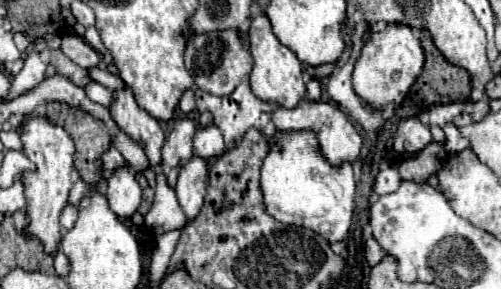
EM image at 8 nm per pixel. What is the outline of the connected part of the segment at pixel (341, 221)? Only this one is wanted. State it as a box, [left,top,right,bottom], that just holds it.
[260,130,356,244]

